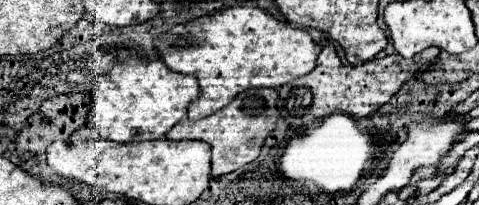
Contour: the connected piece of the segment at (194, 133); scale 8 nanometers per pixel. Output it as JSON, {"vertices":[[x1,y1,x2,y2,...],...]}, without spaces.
{"vertices":[[252,88,244,94,238,94,224,110,218,110,216,114,210,114,208,118,196,120,196,122,180,122,176,124,166,138,170,140,204,140,212,146,212,176,222,176,228,172,234,172,242,168,244,164,256,160,260,154,260,148,268,134,274,130,278,120,276,110,278,92,274,88]]}

